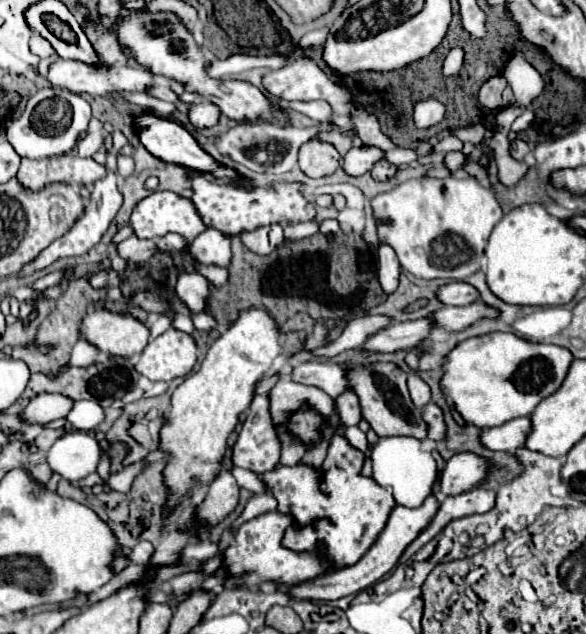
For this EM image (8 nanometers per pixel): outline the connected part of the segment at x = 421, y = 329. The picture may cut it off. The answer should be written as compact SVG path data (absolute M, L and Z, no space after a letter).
M429 319L397 323L373 333L361 345L361 349L369 353L391 353L391 351L401 351L401 349L407 351L407 349L413 349L417 341L429 337L431 329L433 329L433 321Z

